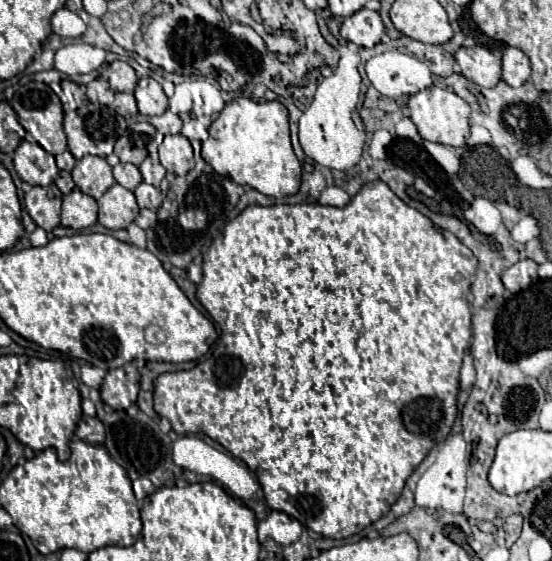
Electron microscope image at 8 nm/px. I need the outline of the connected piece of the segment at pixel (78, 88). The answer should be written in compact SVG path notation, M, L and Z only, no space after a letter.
M63 80L61 89L62 92L59 97L65 112L75 111L86 103L84 85L78 85L70 80Z

